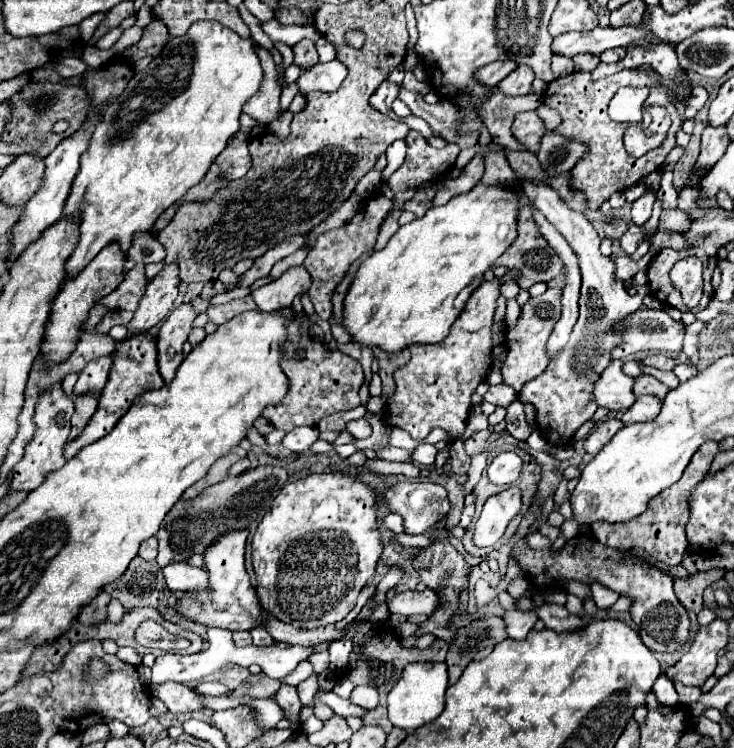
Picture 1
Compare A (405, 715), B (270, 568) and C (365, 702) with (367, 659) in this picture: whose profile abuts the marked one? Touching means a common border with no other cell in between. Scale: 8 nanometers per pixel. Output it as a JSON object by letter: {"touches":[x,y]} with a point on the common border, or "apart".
{"A":{"touches":[399,678]},"B":"apart","C":{"touches":[377,693]}}

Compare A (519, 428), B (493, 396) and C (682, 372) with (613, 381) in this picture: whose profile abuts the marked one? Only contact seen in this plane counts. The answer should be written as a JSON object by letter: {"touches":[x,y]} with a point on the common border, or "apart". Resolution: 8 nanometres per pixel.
{"A":"apart","B":"apart","C":"apart"}

